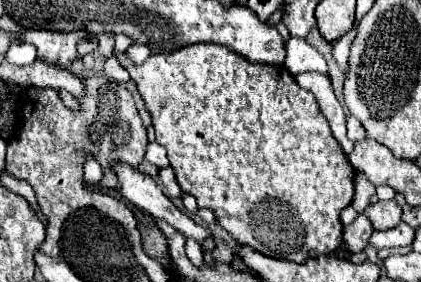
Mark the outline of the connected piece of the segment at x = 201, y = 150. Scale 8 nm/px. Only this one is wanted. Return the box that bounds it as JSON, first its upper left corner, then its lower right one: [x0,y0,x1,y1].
[115,46,355,262]

